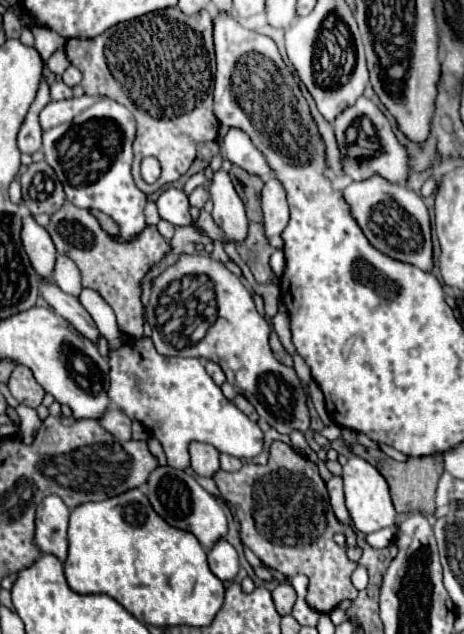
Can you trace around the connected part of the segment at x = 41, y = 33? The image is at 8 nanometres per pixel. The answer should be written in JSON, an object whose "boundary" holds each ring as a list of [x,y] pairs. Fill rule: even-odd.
{"boundary":[[[34,25],[32,33],[34,33],[34,39],[36,39],[34,47],[40,51],[40,55],[42,55],[44,61],[62,45],[62,37],[58,33],[54,33],[52,29],[48,29],[48,27]]]}

